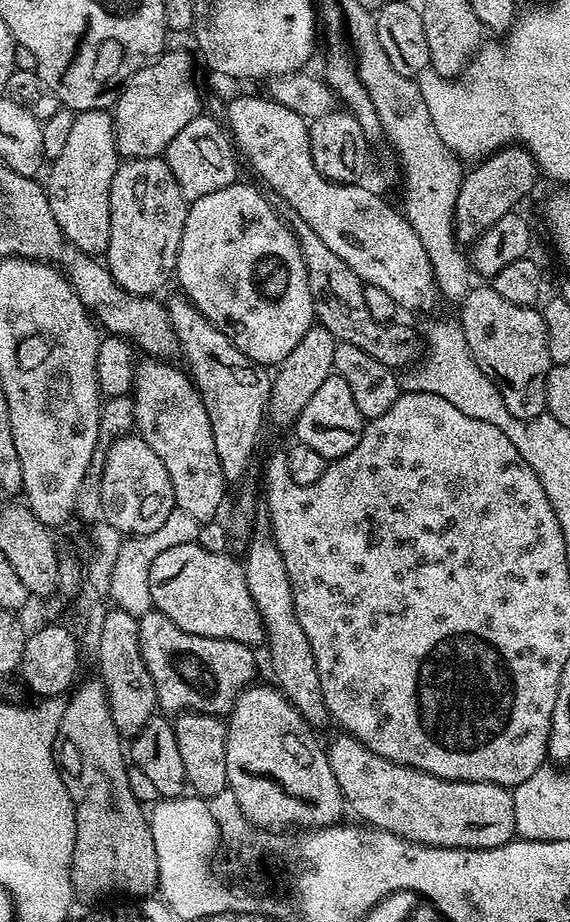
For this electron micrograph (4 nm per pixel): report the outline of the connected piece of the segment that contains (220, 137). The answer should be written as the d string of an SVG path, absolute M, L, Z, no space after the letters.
M201 114L185 127L170 142L165 149L163 160L169 164L178 187L188 202L198 198L206 198L206 194L215 194L217 190L226 190L226 186L237 183L236 160L238 152L225 131L212 116Z

